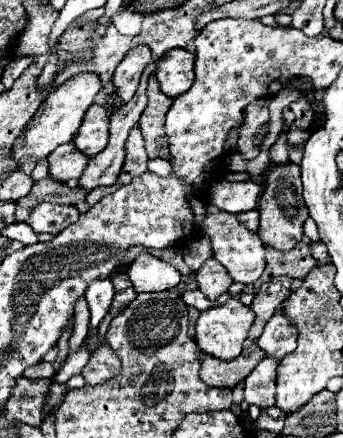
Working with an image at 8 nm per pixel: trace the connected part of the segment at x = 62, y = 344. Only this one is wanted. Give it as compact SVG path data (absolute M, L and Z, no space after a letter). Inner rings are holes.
M68 330L68 332L64 332L61 335L61 338L57 342L57 347L59 349L58 356L53 363L53 367L55 370L55 373L57 373L61 367L62 362L66 359L68 355L68 340L70 336L72 335L72 330Z

